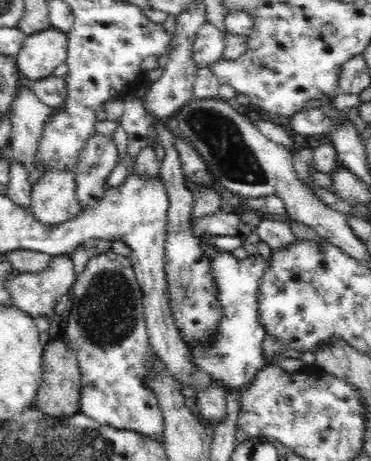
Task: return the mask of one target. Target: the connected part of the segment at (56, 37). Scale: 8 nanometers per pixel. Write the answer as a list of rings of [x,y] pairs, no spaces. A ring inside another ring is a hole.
[[[54,26],[27,35],[17,53],[17,69],[28,79],[49,76],[60,63],[65,63],[68,36]]]

